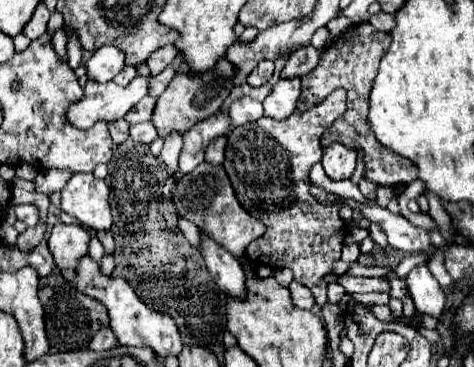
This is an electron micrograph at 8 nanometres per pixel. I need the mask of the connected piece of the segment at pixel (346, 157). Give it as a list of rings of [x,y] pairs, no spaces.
[[[332,142],[324,148],[322,166],[332,180],[344,180],[350,178],[356,168],[356,150],[348,148],[340,142]]]

